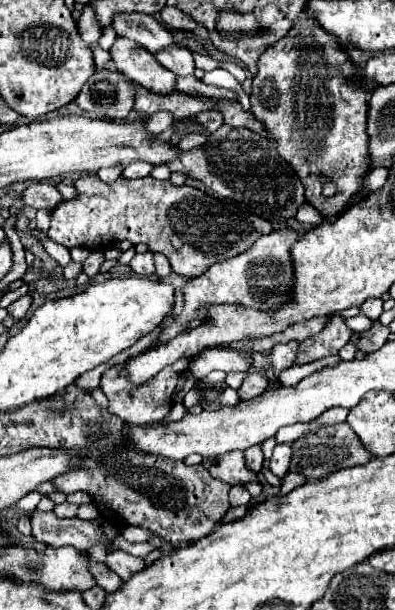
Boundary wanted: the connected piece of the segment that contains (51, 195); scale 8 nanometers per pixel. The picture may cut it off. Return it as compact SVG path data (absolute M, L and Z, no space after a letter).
M36 181L22 193L22 205L34 209L52 209L58 205L58 201L62 201L62 195L50 181Z

